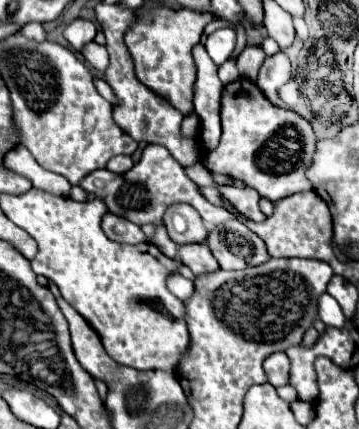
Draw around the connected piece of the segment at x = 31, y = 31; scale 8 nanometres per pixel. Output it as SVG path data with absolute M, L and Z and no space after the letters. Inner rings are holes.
M29 22L29 24L25 24L25 26L19 30L19 34L21 34L21 36L27 36L29 40L35 40L35 42L47 40L47 34L45 34L45 30L43 30L43 26L41 26L39 22Z

